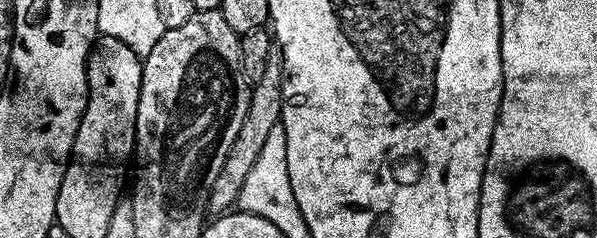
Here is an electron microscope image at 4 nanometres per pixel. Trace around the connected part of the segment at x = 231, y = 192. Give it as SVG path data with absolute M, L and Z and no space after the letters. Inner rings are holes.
M273 45L270 49L270 58L266 65L266 72L257 80L251 91L246 111L243 118L242 127L234 139L234 144L230 147L226 162L222 171L218 173L218 178L214 181L208 198L208 208L211 214L225 214L229 212L238 202L242 184L254 167L254 162L258 159L258 153L262 151L263 142L266 141L267 134L271 129L279 126L281 117L281 81L283 79L283 63L279 47Z

